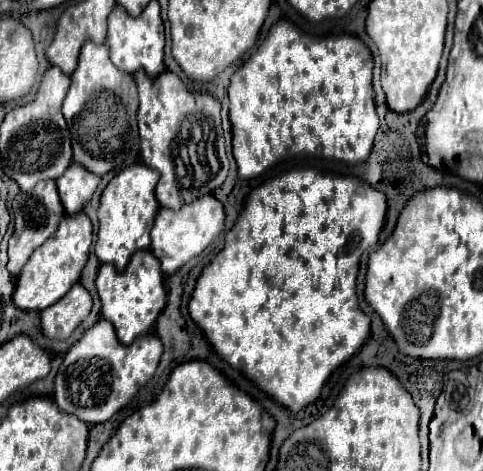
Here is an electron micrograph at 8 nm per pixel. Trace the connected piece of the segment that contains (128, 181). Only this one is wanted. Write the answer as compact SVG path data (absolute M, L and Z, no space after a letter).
M130 164L118 176L114 176L100 196L98 208L98 240L96 240L96 256L100 262L114 264L118 270L128 266L130 256L136 250L150 248L150 230L154 224L154 216L160 204L154 198L154 188L158 182L156 170L144 164Z

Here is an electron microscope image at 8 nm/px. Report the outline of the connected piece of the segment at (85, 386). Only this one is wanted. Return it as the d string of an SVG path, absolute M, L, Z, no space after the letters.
M98 320L64 356L64 362L54 380L54 402L62 412L74 414L86 424L106 422L118 410L128 406L138 388L146 386L146 382L154 376L162 350L164 346L154 334L140 336L132 344L124 346L116 338L112 322Z

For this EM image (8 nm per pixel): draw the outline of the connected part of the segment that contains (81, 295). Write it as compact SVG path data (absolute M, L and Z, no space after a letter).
M76 284L60 302L48 306L48 310L40 314L42 330L48 338L66 340L88 318L90 310L92 296L82 284Z

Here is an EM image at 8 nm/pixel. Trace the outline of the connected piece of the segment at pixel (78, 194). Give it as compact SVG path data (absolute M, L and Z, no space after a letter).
M72 162L68 166L68 170L64 172L64 176L60 180L56 180L58 194L66 208L66 214L80 212L84 208L84 204L92 198L98 184L100 184L100 176L96 176L94 172L86 170L84 166Z

